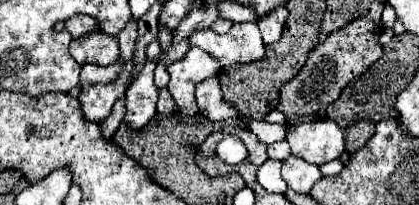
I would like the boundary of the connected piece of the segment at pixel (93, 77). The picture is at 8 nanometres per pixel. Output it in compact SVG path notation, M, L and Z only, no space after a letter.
M118 60L114 66L102 68L94 64L84 64L80 72L80 84L98 84L98 82L112 82L118 76L118 70L122 68L122 62Z

